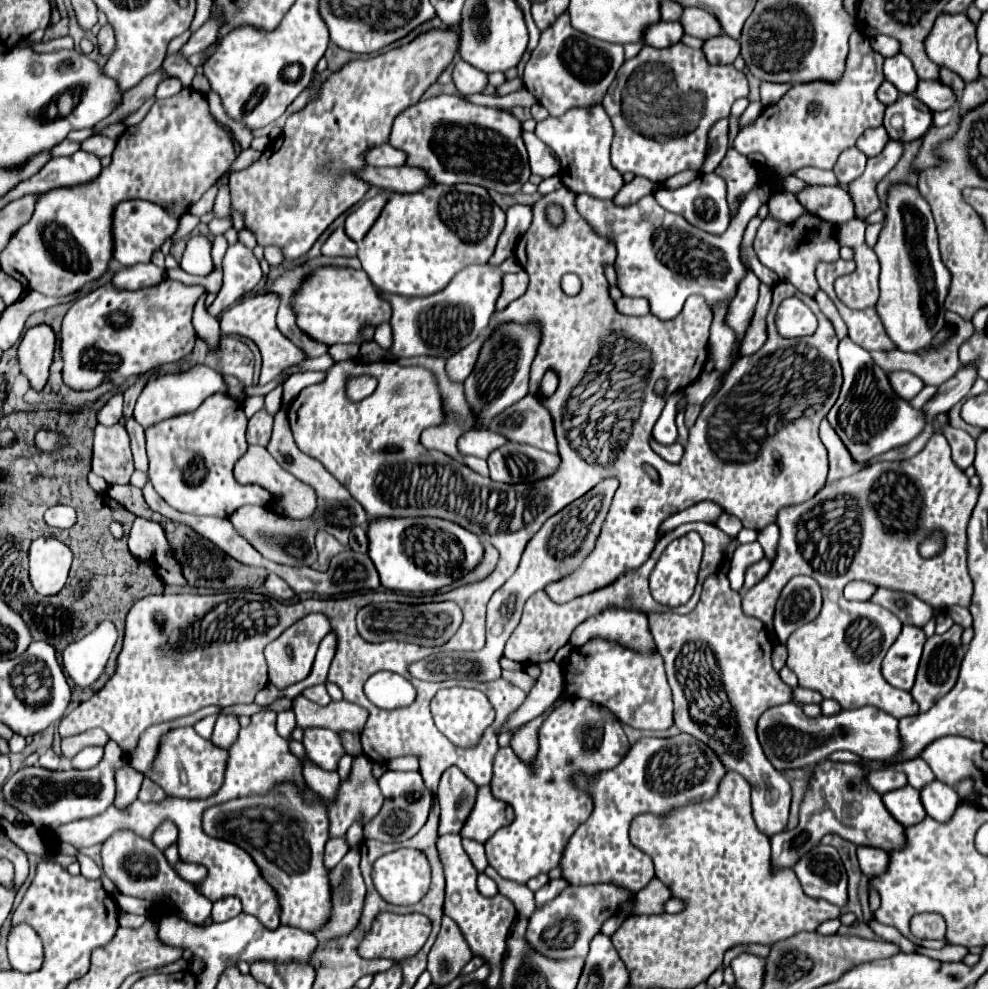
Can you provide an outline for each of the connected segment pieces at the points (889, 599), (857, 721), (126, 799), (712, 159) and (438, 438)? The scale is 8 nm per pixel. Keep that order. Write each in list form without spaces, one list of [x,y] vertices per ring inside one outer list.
[[[878,587],[876,593],[870,597],[870,601],[892,611],[902,621],[902,625],[924,627],[936,613],[936,609],[932,609],[926,601],[920,601],[916,595],[904,591],[892,591],[886,587]]]
[[[784,703],[780,707],[772,707],[764,711],[758,719],[758,739],[768,757],[768,761],[778,769],[794,769],[794,767],[816,767],[826,761],[838,749],[852,751],[864,759],[888,761],[898,757],[902,751],[902,741],[898,733],[898,721],[888,717],[882,709],[860,707],[852,711],[840,711],[830,717],[806,717],[798,703]]]
[[[128,763],[124,767],[120,767],[116,771],[116,799],[114,799],[114,805],[122,809],[128,803],[136,801],[142,779],[144,779],[144,775],[136,773],[136,769],[132,769]]]
[[[720,119],[708,133],[708,159],[704,163],[704,173],[712,173],[716,165],[724,159],[728,151],[728,119]]]
[[[410,357],[410,359],[398,359],[398,365],[418,365],[418,367],[428,369],[428,371],[436,377],[436,383],[438,383],[438,387],[440,387],[442,409],[444,409],[446,417],[444,417],[444,423],[440,423],[440,425],[436,425],[436,427],[428,427],[428,429],[424,431],[424,445],[426,445],[428,449],[438,449],[438,451],[450,455],[452,459],[468,465],[472,471],[480,473],[482,477],[488,477],[488,465],[486,465],[486,461],[482,461],[482,459],[478,459],[478,457],[470,457],[470,455],[468,455],[468,457],[466,457],[466,455],[460,455],[458,449],[456,449],[456,439],[458,439],[466,429],[472,429],[472,427],[474,427],[474,425],[472,425],[472,423],[474,423],[474,415],[472,415],[472,411],[470,411],[470,407],[468,407],[468,403],[466,403],[466,399],[464,399],[462,385],[460,385],[460,383],[452,383],[452,381],[446,377],[444,359],[438,359],[438,357]]]

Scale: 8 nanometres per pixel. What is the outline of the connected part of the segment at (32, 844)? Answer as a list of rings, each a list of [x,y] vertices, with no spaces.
[[[2,821],[2,827],[6,831],[8,837],[12,837],[12,841],[22,847],[26,853],[34,853],[34,855],[40,855],[40,857],[46,857],[50,855],[46,851],[46,845],[42,841],[42,833],[34,827],[34,825],[28,825],[28,827],[20,827],[20,825],[14,825],[10,821]]]

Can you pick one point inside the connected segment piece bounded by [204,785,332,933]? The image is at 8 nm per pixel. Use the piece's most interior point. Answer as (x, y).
(286, 838)

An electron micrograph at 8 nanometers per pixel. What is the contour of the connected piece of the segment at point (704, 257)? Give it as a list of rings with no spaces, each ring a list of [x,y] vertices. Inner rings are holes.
[[[760,185],[760,189],[756,187],[748,193],[728,231],[718,237],[690,225],[682,215],[662,209],[652,195],[626,207],[618,207],[612,201],[600,201],[590,195],[578,195],[576,209],[586,221],[594,221],[594,229],[600,237],[612,241],[616,247],[618,255],[614,269],[618,273],[620,291],[628,297],[646,297],[650,301],[650,311],[656,317],[670,320],[681,312],[685,300],[691,295],[702,295],[710,309],[716,301],[732,301],[732,297],[736,297],[736,285],[740,285],[740,277],[744,277],[744,265],[738,253],[742,233],[748,221],[758,213],[758,207],[772,195],[772,187],[774,185]],[[660,231],[682,233],[682,245],[674,245],[674,255],[666,261],[658,259],[658,251],[654,247],[654,239]]]

